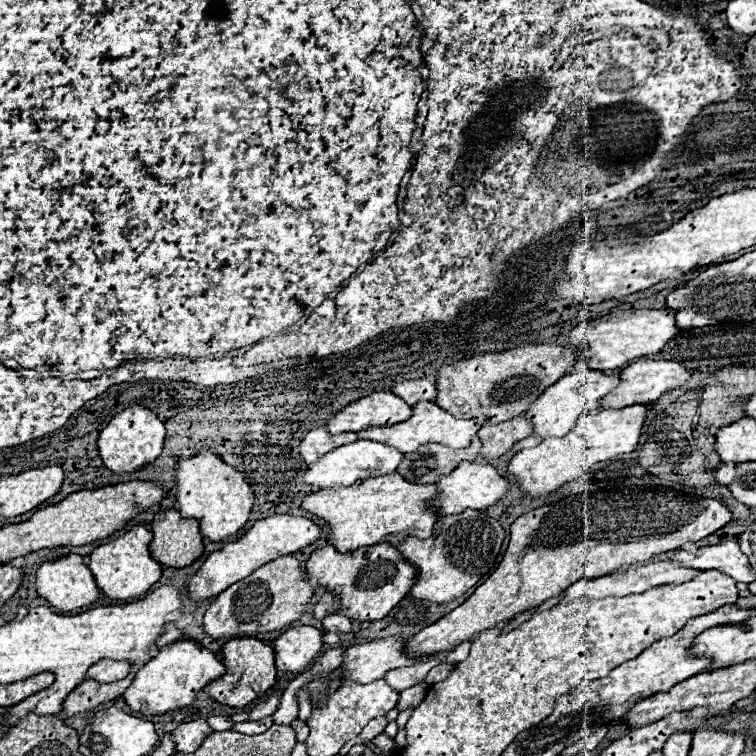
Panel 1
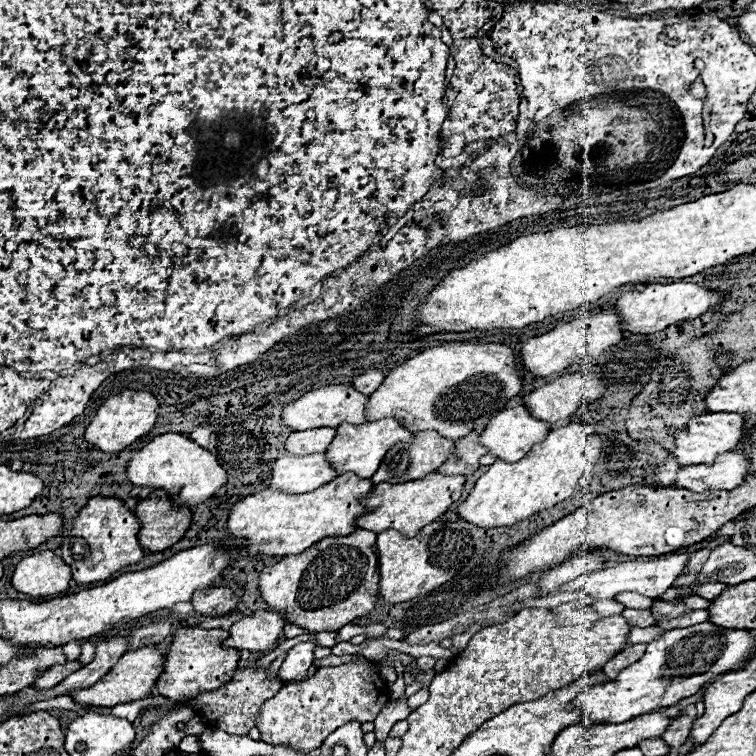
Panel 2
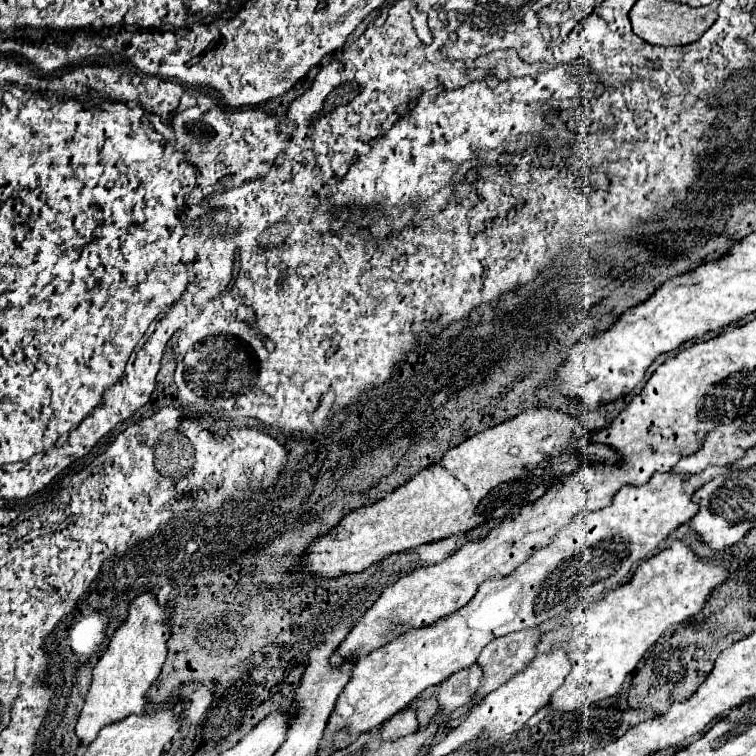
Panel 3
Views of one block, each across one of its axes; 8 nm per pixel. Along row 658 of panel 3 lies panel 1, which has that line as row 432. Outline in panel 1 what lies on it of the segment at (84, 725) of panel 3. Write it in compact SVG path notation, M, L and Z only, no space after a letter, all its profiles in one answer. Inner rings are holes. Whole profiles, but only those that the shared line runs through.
M132 406L128 410L122 410L120 414L116 414L106 424L106 428L100 432L96 444L100 450L100 458L108 470L134 472L160 456L162 444L164 444L164 434L166 434L164 422L152 410L148 410L144 406Z

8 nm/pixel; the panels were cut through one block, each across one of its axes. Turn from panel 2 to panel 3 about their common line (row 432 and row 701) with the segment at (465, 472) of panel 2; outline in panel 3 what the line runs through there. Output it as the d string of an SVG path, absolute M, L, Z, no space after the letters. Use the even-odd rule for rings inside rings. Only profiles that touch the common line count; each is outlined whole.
M528 628L528 630L512 632L508 636L492 640L480 652L478 664L484 670L484 678L480 682L480 688L472 696L470 704L474 706L488 692L500 688L514 674L518 674L534 658L534 646L538 638L540 638L540 632L536 628Z

